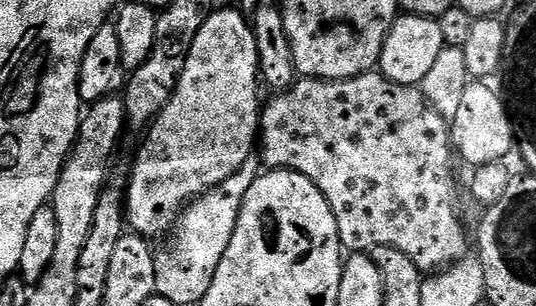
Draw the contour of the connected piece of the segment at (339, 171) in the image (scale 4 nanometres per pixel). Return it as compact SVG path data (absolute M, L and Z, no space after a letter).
M379 71L360 73L357 77L348 77L345 81L319 81L316 79L298 79L290 89L283 89L272 94L270 101L264 102L259 126L259 156L266 170L290 169L299 175L307 175L319 191L323 191L323 199L331 207L335 215L335 223L339 227L339 239L342 250L350 254L364 253L375 247L395 247L395 251L403 251L426 275L436 274L459 261L465 251L465 229L457 218L457 181L453 178L453 161L455 150L449 135L450 122L421 93L415 85L400 85L388 81Z

